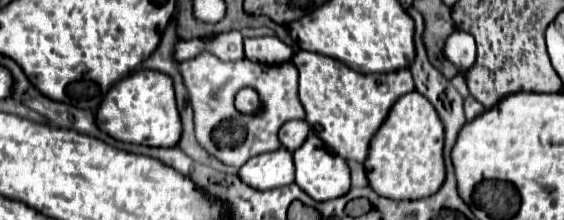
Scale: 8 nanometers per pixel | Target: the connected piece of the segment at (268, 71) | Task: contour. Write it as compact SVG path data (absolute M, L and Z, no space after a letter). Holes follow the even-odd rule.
M202 54L198 58L180 62L180 72L194 108L194 126L198 142L214 154L220 162L242 166L246 160L278 150L278 130L288 120L304 120L306 112L298 100L298 70L292 62L282 66L266 66L260 62L238 60L222 62L216 56ZM242 88L254 88L262 100L262 110L256 114L240 114L234 108L234 96Z

